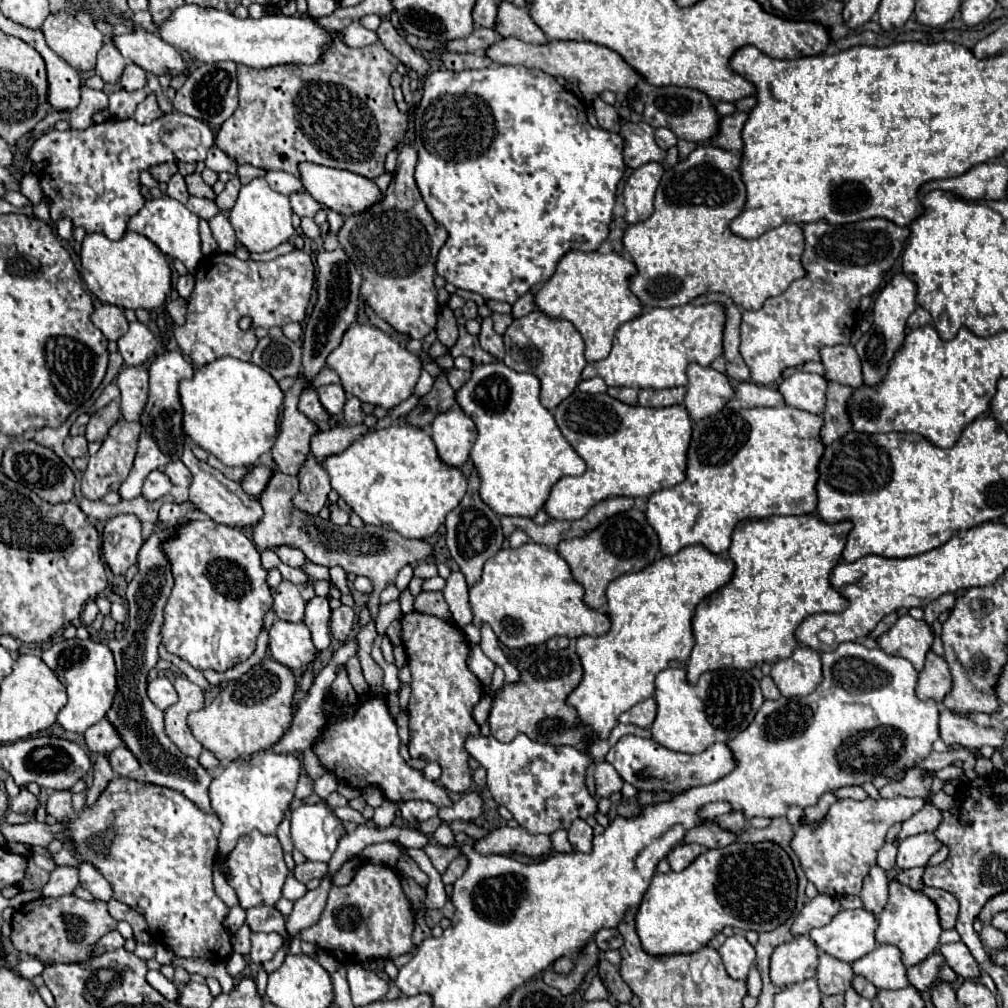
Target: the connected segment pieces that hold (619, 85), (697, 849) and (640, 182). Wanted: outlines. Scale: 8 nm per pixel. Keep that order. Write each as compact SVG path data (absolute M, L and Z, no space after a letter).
M501 38L491 48L487 48L487 58L495 64L521 64L527 68L539 68L551 76L563 76L565 80L579 86L585 98L599 96L603 90L611 90L619 96L629 94L637 86L641 76L613 50L593 44L593 42L575 42L575 40L551 40L547 44L527 44L519 38Z
M683 844L683 846L675 846L675 848L667 854L667 860L669 860L673 872L681 872L681 870L685 870L699 854L701 854L701 846L699 846L699 844Z
M647 162L633 170L627 178L623 188L623 202L625 202L625 222L637 224L651 216L653 212L653 196L655 188L663 176L663 168L657 162Z

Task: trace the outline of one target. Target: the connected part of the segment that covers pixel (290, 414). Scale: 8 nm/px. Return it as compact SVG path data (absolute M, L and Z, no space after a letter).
M299 374L299 376L295 376L293 388L285 394L281 432L271 448L271 456L277 464L277 470L283 474L299 472L301 464L305 462L305 458L309 454L309 440L317 432L317 426L297 410L297 400L299 400L305 384L307 384L307 378L303 374Z

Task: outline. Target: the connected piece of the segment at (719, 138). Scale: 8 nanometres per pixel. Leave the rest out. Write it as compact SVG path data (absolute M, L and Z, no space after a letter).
M735 112L729 116L723 116L719 120L719 132L711 138L711 144L717 148L723 148L727 152L741 152L741 128L747 120L745 112Z

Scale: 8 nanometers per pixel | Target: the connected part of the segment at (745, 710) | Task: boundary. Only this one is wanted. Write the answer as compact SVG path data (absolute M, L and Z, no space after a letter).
M667 668L655 678L657 718L651 736L657 744L687 754L699 754L715 742L729 742L743 732L763 704L759 682L747 670L705 672L695 686L687 684L685 668Z

